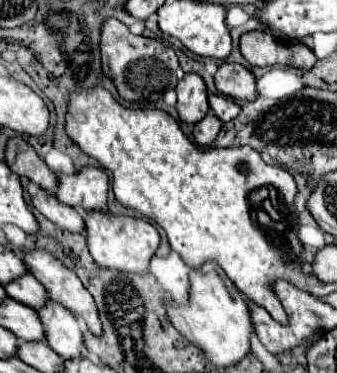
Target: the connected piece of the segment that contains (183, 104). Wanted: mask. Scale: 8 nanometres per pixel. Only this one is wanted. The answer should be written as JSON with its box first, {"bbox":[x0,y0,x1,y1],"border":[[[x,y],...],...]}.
{"bbox":[176,72,210,124],"border":[[[194,72],[184,74],[184,78],[178,80],[176,84],[176,94],[178,94],[176,110],[182,122],[196,124],[210,112],[206,98],[206,84],[198,74]]]}

